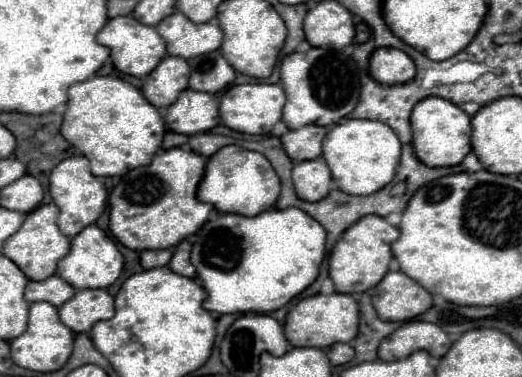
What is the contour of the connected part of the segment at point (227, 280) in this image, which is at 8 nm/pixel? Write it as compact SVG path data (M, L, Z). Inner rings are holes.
M299 208L265 210L253 218L219 214L195 236L191 262L207 292L205 310L219 314L267 314L299 296L319 274L325 256L323 226Z

